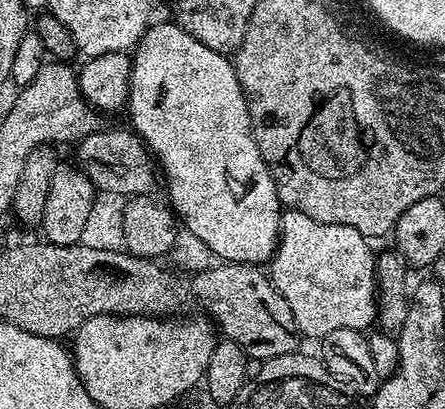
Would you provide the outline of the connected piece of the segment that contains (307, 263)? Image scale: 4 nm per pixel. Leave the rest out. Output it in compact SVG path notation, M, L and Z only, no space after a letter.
M286 209L281 215L281 235L277 237L277 250L267 263L269 279L273 286L287 300L291 307L291 316L295 316L295 324L302 335L314 340L327 336L327 332L335 332L335 328L355 328L365 332L369 325L377 319L377 259L370 239L364 238L355 228L347 228L347 224L323 224L311 220L311 216L303 216L303 212Z

